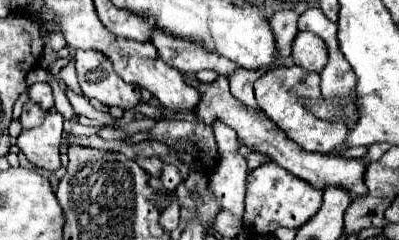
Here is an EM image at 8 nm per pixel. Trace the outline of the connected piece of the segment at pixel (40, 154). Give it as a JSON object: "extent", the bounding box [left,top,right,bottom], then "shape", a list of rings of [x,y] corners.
{"extent":[17,114,63,170],"shape":[[[47,114],[41,126],[23,130],[19,134],[17,146],[33,166],[45,170],[57,170],[61,166],[59,160],[61,132],[63,132],[63,116]]]}

